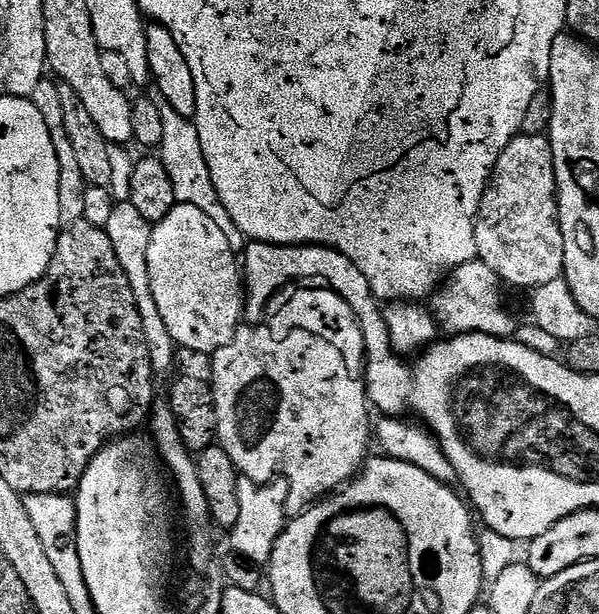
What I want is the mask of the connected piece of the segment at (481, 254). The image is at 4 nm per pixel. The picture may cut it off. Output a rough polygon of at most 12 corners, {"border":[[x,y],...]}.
{"border":[[547,136],[500,152],[476,255],[531,291],[566,268]]}

